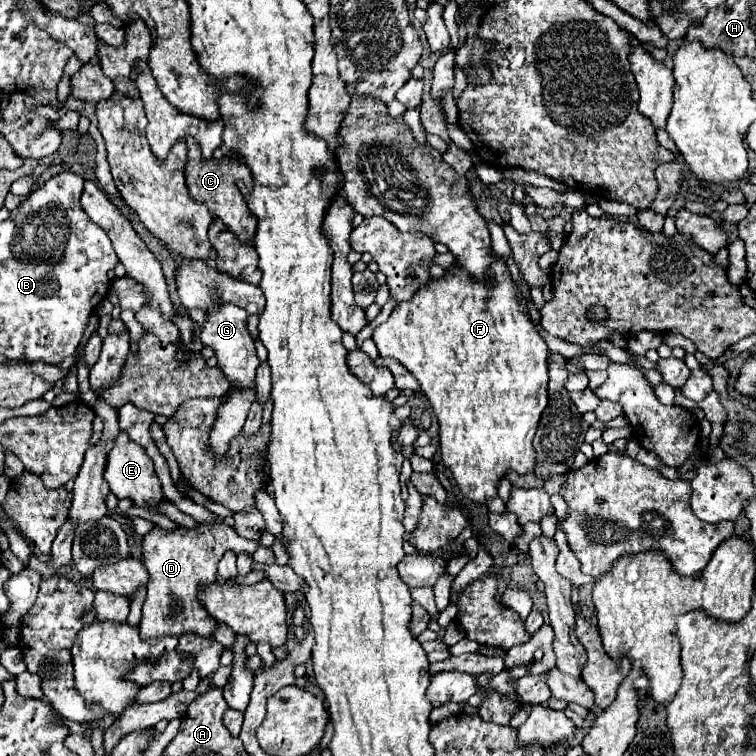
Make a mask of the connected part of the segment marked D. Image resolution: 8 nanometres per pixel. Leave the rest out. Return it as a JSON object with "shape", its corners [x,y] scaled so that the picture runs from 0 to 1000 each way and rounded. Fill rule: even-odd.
{"shape":[[[269,690],[258,698],[234,696],[234,701],[216,701],[202,696],[197,706],[189,709],[189,746],[197,757],[194,791],[189,799],[187,815],[187,841],[189,847],[216,844],[216,841],[239,841],[247,833],[255,833],[263,841],[282,841],[287,823],[269,804],[261,783],[266,772],[279,772],[287,767],[287,743],[298,728],[329,730],[335,733],[343,720],[321,714],[311,698],[290,690]]]}

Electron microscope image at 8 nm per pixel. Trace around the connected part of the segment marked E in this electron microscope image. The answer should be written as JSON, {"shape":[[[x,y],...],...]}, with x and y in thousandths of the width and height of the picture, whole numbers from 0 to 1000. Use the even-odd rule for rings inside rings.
{"shape":[[[163,569],[152,577],[149,593],[142,598],[139,635],[144,638],[144,646],[155,659],[173,659],[184,672],[205,672],[205,667],[216,659],[213,638],[205,627],[202,608],[194,603],[192,593],[179,587]]]}

